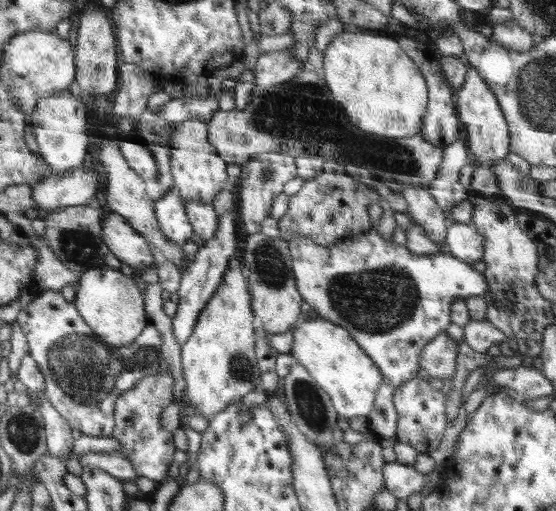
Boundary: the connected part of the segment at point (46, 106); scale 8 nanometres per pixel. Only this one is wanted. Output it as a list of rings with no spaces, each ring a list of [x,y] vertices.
[[[60,91],[37,98],[36,109],[28,116],[28,121],[32,122],[40,157],[48,169],[47,175],[61,175],[83,165],[92,141],[87,131],[87,111],[87,105],[76,92]]]

